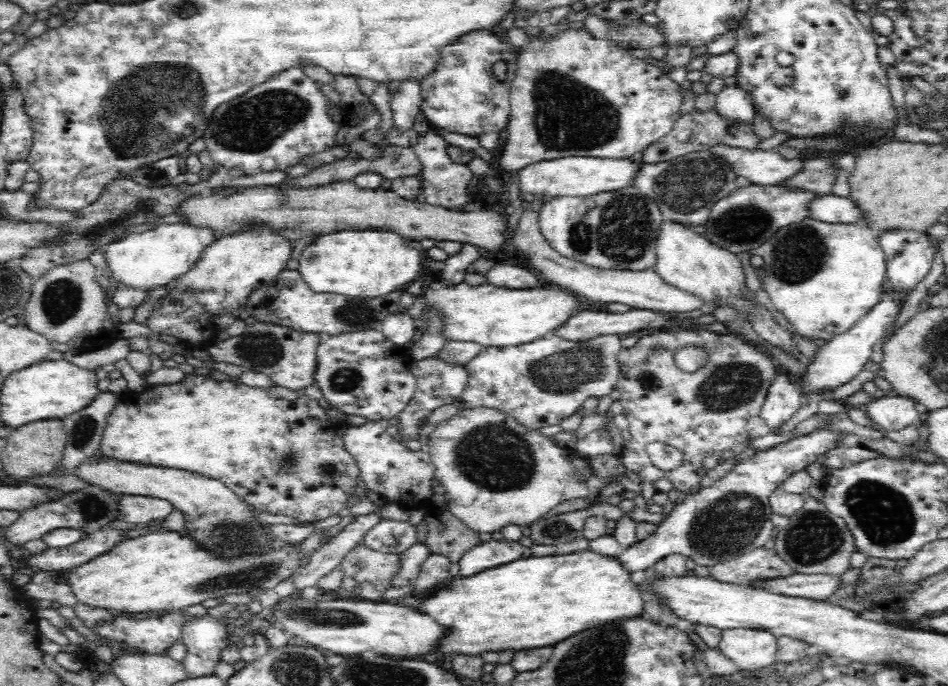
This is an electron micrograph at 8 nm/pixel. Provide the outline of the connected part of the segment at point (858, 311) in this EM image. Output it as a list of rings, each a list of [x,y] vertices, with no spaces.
[[[809,217],[782,228],[762,246],[749,252],[764,259],[768,279],[763,282],[763,289],[774,303],[774,308],[784,314],[784,318],[802,337],[828,340],[829,336],[850,330],[878,302],[883,291],[887,270],[885,254],[878,243],[878,230],[870,227],[851,223],[826,223]]]

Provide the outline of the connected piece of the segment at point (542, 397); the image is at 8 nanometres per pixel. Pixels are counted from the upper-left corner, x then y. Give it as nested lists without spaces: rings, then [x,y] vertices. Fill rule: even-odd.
[[[551,333],[527,344],[519,346],[486,347],[470,362],[464,364],[468,371],[467,384],[453,405],[458,409],[473,409],[487,406],[505,410],[527,427],[539,429],[560,424],[576,414],[586,398],[604,398],[616,390],[621,376],[621,362],[618,354],[623,350],[621,336],[599,335],[586,340],[565,339]]]

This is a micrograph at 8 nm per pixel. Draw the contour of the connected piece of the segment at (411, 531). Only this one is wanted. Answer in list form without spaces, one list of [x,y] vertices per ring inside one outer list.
[[[384,519],[378,521],[366,534],[364,545],[380,552],[401,554],[418,542],[418,528],[406,520],[405,522]]]

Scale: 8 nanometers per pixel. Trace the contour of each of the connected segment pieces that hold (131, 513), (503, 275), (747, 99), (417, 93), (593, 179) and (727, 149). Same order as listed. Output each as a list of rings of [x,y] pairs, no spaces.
[[[120,494],[118,520],[143,526],[166,518],[172,510],[174,510],[174,505],[168,500],[142,495]]]
[[[495,264],[486,274],[484,282],[509,289],[533,289],[542,285],[543,279],[529,267]]]
[[[738,85],[724,87],[716,96],[716,111],[722,117],[734,118],[738,122],[753,122],[754,97],[750,91],[746,91]]]
[[[402,79],[398,90],[391,94],[390,106],[396,129],[412,129],[414,120],[421,111],[421,90],[420,79]]]
[[[564,157],[546,159],[525,166],[516,172],[521,193],[531,194],[537,198],[549,200],[558,196],[591,196],[615,190],[622,190],[632,185],[632,180],[640,172],[643,162],[634,162],[630,157]]]
[[[718,143],[709,148],[710,152],[716,153],[720,157],[726,157],[726,161],[732,165],[732,169],[739,176],[747,178],[751,184],[762,186],[778,186],[792,180],[798,172],[804,168],[805,154],[788,160],[783,158],[778,150],[748,150],[746,148],[736,148],[735,146]]]

